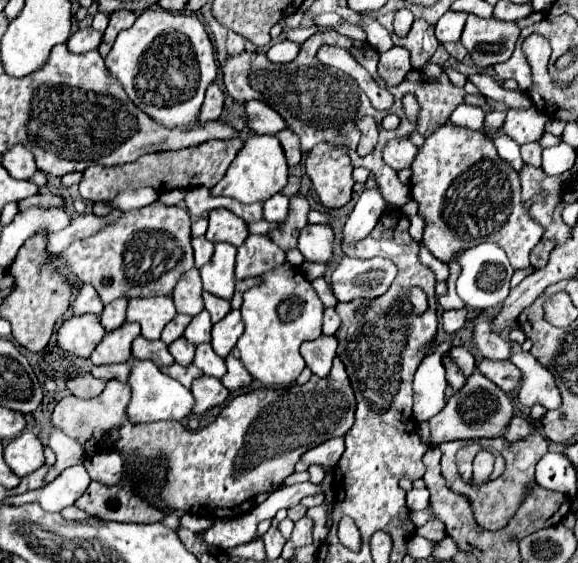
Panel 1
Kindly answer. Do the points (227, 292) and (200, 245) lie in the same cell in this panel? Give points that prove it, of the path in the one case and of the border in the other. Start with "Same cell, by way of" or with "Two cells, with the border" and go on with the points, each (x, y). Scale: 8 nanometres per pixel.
Two cells, with the border (199, 269), (201, 268), (201, 266), (204, 266), (205, 264), (208, 264), (211, 261), (211, 258), (214, 254), (214, 243)

